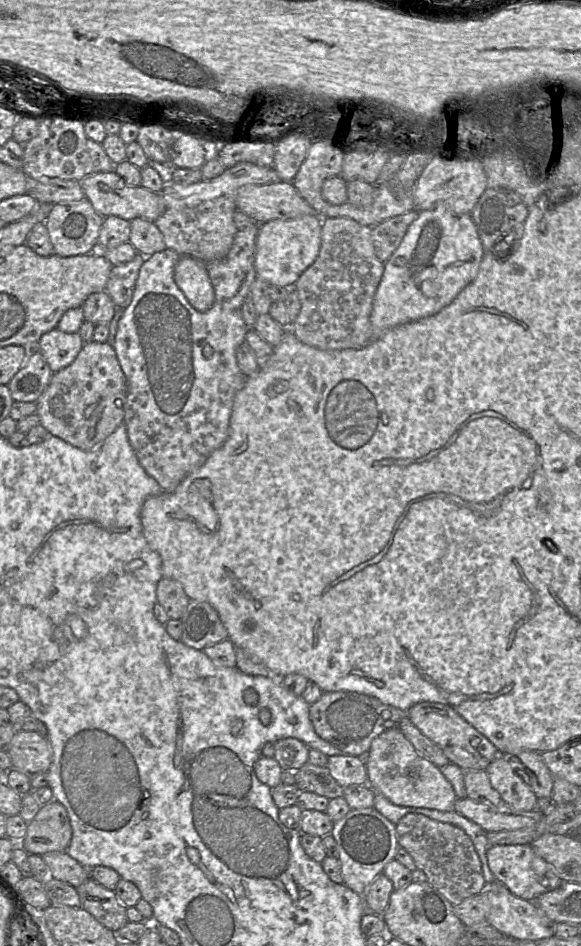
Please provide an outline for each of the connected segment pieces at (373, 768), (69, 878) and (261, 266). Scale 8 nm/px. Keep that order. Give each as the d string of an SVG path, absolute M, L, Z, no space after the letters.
M398 728L387 729L373 739L364 757L368 785L393 804L403 807L452 811L457 796L440 767L418 754L411 742Z
M47 852L41 855L50 869L50 876L73 887L78 887L90 877L90 869L64 852Z
M317 214L275 219L260 224L255 252L257 277L270 285L293 287L300 275L316 260L321 246L322 219Z

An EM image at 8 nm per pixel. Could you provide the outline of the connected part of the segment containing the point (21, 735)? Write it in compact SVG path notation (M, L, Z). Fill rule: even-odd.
M17 730L7 753L12 768L28 775L47 772L53 757L47 737L43 737L38 731Z

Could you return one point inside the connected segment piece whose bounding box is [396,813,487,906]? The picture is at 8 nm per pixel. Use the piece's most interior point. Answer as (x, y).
(445, 853)

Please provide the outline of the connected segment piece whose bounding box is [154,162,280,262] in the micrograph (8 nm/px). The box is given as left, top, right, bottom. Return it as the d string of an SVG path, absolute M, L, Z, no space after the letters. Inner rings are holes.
M239 162L211 180L189 185L171 182L161 191L165 211L154 223L162 233L166 247L181 256L191 256L203 262L223 259L238 231L233 222L238 190L248 184L263 185L277 181L280 179L273 166Z

